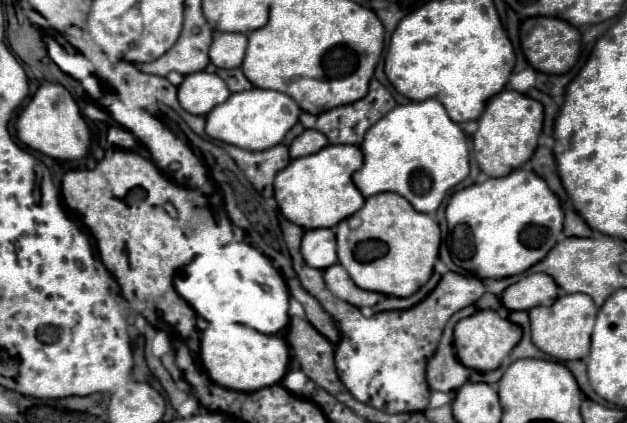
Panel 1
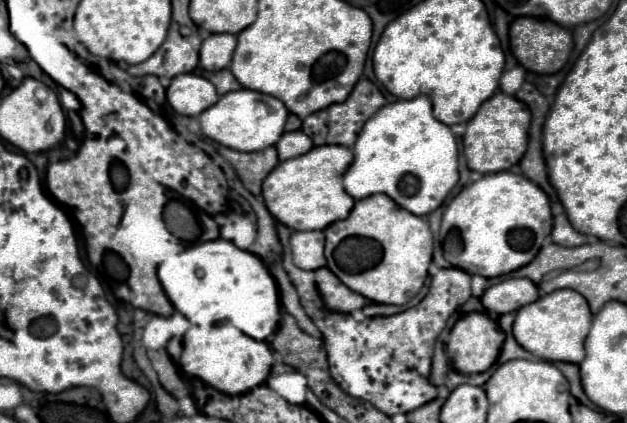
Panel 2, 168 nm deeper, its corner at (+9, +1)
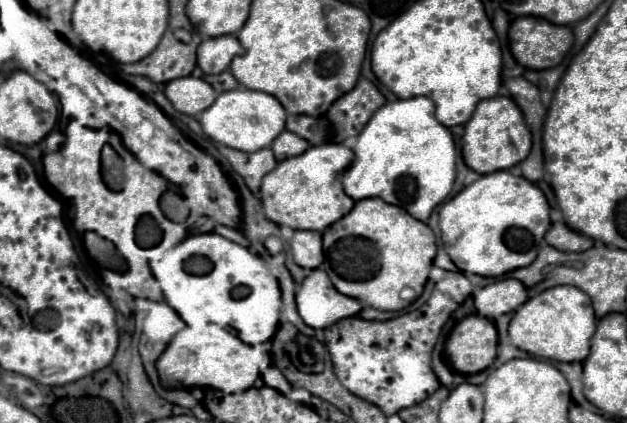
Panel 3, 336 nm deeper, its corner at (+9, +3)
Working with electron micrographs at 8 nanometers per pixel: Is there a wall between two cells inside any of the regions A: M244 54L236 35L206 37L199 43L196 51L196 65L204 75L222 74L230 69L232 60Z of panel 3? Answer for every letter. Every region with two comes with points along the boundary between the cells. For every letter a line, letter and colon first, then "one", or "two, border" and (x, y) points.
A: one

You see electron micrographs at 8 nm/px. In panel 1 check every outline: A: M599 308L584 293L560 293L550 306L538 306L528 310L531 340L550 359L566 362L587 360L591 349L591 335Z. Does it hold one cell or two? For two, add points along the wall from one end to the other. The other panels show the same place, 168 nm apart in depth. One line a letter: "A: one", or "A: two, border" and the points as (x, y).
A: one

